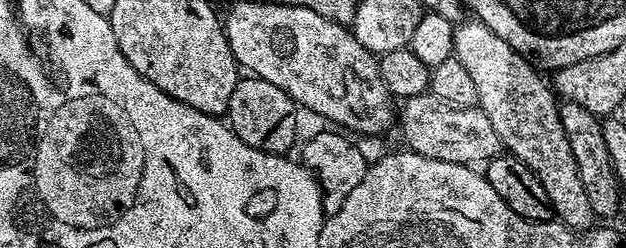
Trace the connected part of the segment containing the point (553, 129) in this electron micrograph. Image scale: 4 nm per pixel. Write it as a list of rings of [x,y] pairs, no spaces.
[[[476,19],[462,20],[454,28],[452,56],[467,67],[468,74],[475,81],[477,105],[485,112],[487,119],[491,119],[491,127],[495,127],[495,135],[499,135],[502,146],[512,156],[518,157],[532,171],[535,179],[539,179],[539,183],[543,183],[543,191],[547,191],[547,199],[551,199],[556,220],[574,231],[588,230],[594,224],[595,206],[588,189],[583,187],[583,179],[579,179],[579,167],[575,163],[575,155],[571,155],[571,143],[567,143],[567,135],[563,131],[559,101],[546,78],[544,81],[540,77],[542,74],[528,59],[518,55],[507,42],[499,39],[499,35],[495,35],[495,31]]]

